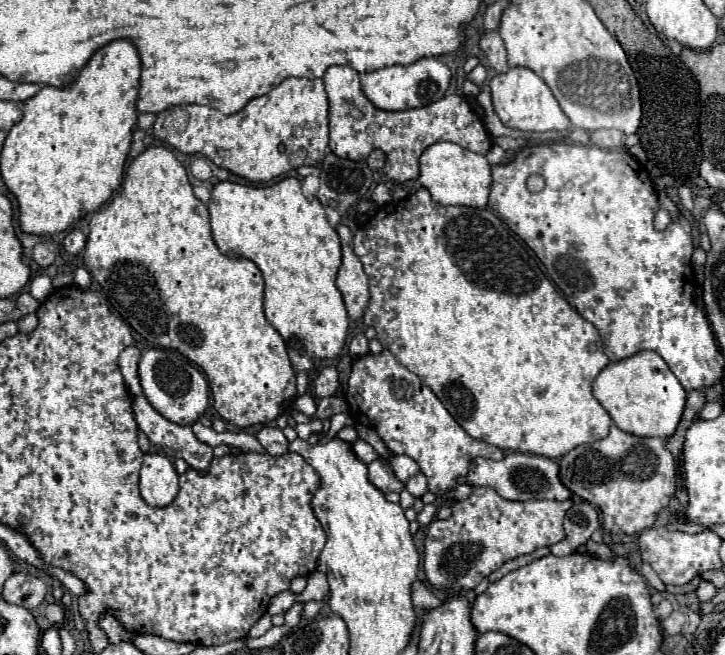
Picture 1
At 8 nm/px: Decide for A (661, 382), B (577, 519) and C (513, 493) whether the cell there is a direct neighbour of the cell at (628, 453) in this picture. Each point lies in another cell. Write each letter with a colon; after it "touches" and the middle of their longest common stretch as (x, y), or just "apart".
A: touches (636, 434)
B: touches (591, 504)
C: touches (561, 479)

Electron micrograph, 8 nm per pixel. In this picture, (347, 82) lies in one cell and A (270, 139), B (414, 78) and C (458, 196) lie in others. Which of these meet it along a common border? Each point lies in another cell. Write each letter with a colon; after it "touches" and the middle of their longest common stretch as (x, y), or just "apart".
A: touches (328, 112)
B: touches (393, 110)
C: touches (445, 141)

